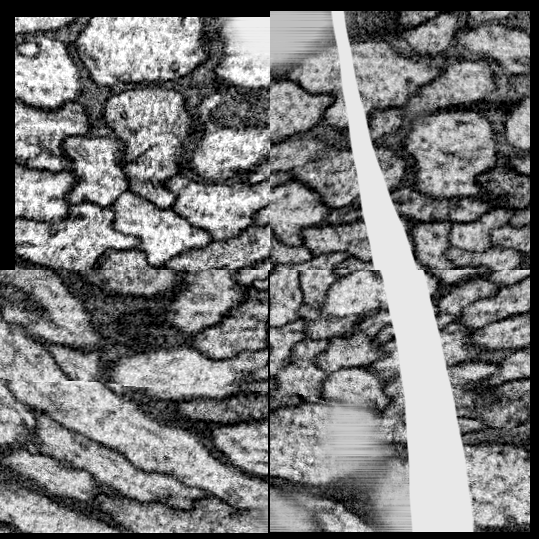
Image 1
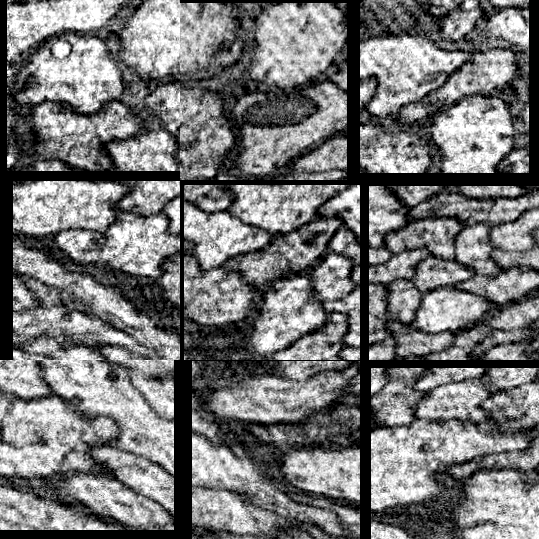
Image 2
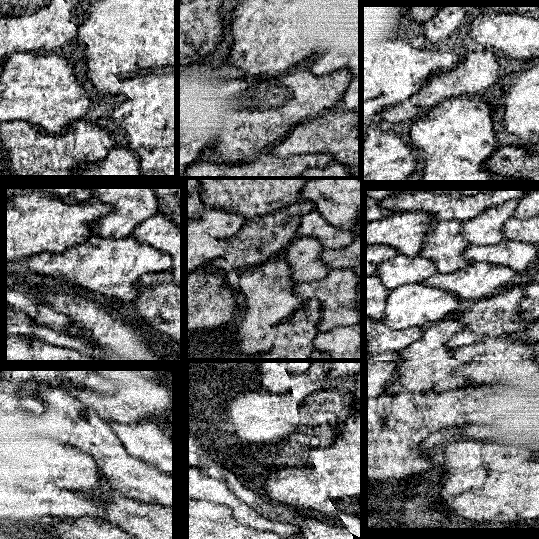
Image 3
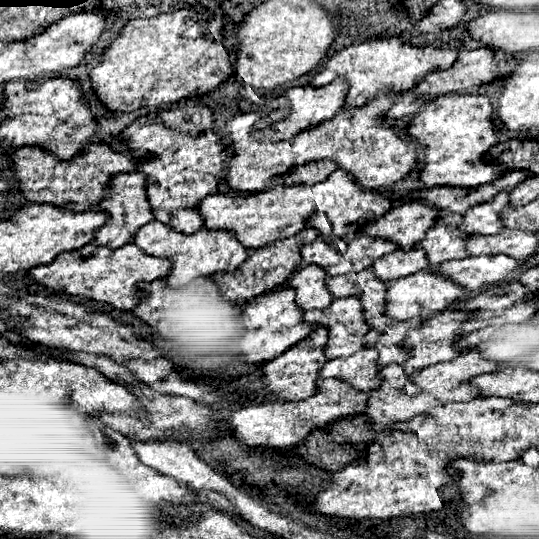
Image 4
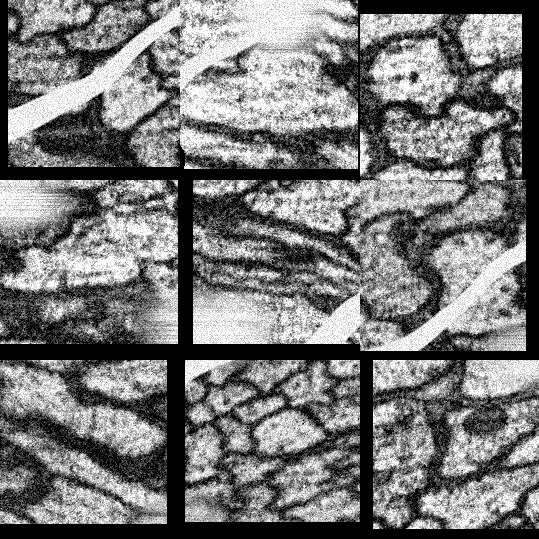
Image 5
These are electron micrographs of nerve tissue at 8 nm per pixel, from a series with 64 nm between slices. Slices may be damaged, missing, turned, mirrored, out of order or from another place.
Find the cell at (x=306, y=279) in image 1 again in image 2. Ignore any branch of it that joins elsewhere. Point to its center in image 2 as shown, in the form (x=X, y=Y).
(x=404, y=299)

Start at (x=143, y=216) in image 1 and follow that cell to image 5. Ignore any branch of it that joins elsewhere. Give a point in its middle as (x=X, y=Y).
(x=61, y=6)

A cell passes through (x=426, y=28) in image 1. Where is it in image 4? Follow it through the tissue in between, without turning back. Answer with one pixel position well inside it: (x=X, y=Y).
(x=451, y=11)

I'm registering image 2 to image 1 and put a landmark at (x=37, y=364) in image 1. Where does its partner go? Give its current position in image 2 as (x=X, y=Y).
(x=111, y=382)

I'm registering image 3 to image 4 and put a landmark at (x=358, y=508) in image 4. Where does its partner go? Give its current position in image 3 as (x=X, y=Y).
(x=354, y=483)

